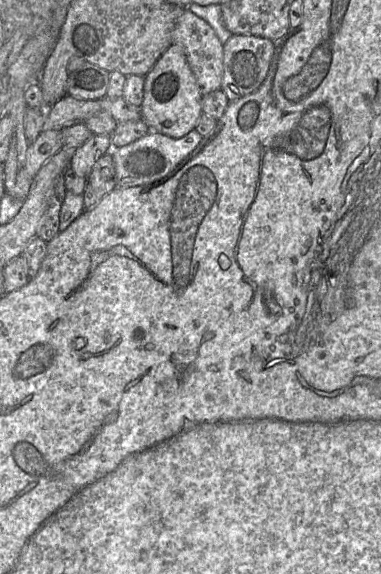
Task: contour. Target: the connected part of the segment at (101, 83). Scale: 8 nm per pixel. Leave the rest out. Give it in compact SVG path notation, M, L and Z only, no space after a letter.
M85 62L68 75L68 95L76 100L100 100L107 95L110 72Z

